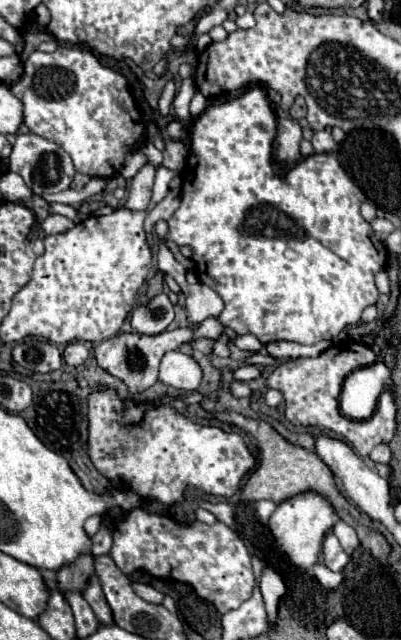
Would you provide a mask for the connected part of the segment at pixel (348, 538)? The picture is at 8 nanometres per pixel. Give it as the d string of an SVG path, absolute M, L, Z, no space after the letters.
M339 520L339 522L335 524L333 534L339 538L339 542L347 554L351 554L351 552L359 546L359 538L357 538L355 530L353 530L347 522L343 522L343 520Z

